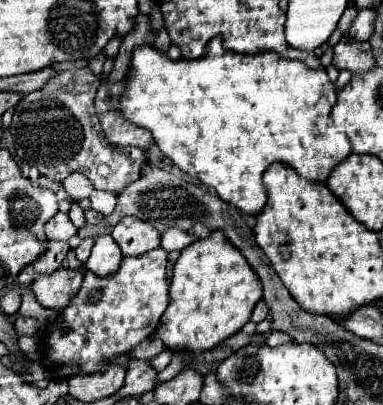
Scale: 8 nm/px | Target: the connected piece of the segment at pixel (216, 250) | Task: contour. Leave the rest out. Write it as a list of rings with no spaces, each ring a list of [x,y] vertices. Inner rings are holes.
[[[212,233],[208,239],[200,239],[196,241],[196,245],[182,249],[178,261],[174,263],[170,283],[170,303],[160,319],[156,333],[162,339],[164,347],[174,353],[208,351],[214,349],[224,339],[238,333],[250,321],[252,309],[260,299],[262,299],[262,285],[258,285],[258,277],[254,277],[254,271],[250,269],[250,265],[246,265],[242,253],[238,253],[234,245],[230,245],[228,241],[222,241],[220,233]]]

